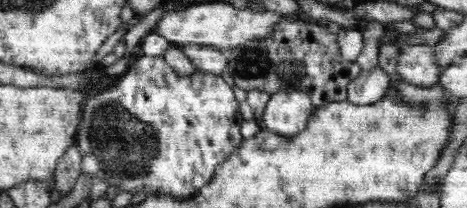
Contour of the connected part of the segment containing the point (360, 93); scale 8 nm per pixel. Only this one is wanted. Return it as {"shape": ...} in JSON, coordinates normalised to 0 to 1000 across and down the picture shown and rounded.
{"shape":[[[812,317],[790,341],[773,337],[771,356],[747,394],[743,486],[764,505],[790,505],[829,462],[829,428],[839,361]]]}

